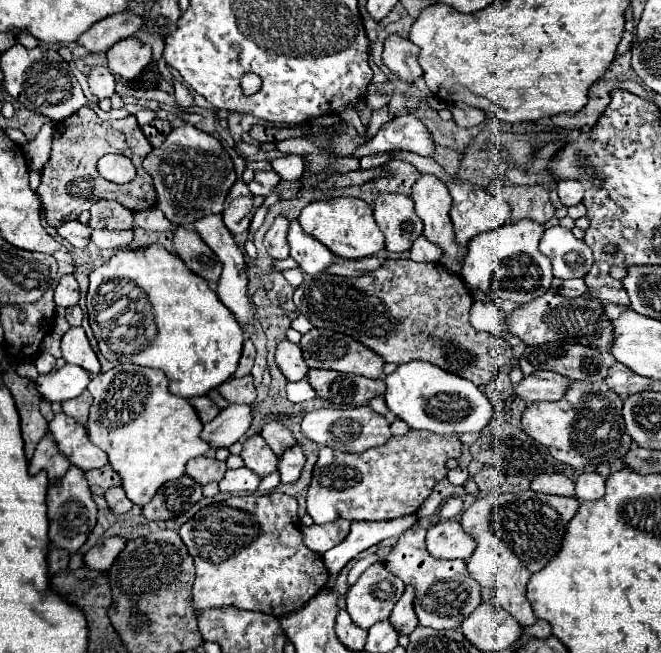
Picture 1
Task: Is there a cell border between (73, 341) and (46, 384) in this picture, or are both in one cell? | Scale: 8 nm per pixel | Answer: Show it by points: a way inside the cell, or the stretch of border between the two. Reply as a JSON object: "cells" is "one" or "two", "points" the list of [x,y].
{"cells":"two","points":[[66,362],[70,363],[71,365],[82,367],[86,371],[86,374],[89,374],[92,378]]}

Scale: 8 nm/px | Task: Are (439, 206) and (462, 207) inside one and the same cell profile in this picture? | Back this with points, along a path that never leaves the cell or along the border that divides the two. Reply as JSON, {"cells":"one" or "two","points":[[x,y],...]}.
{"cells":"two","points":[[446,181],[446,186],[449,188],[452,197],[452,207],[449,215],[451,218],[451,223],[453,224],[455,239],[461,247],[467,248]]}

